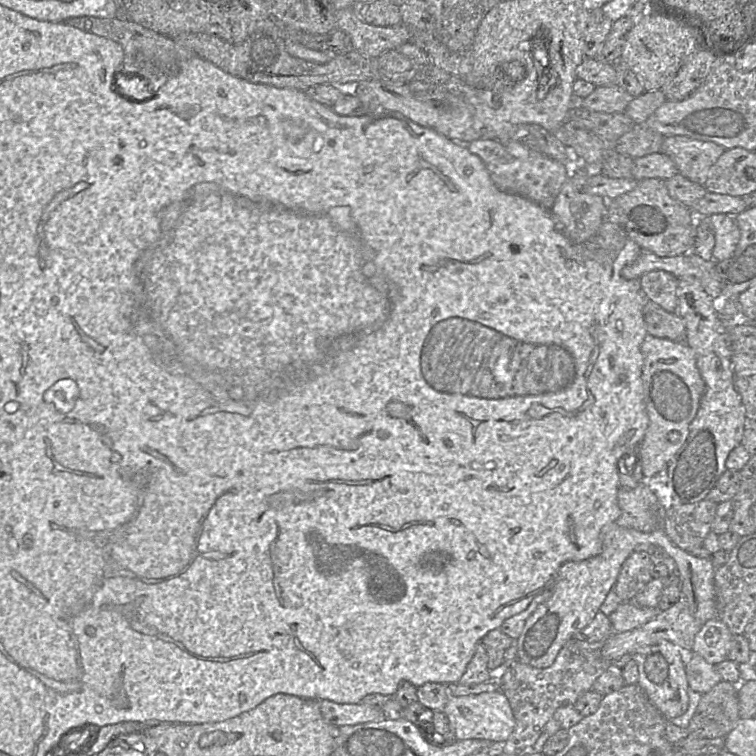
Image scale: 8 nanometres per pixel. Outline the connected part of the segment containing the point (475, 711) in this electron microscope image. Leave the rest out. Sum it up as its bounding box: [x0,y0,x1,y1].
[443,690,515,744]

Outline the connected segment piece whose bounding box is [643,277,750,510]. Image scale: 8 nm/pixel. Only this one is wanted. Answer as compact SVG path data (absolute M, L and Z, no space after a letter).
M692 277L679 279L677 288L678 315L683 319L685 342L695 354L705 392L698 412L689 426L689 435L669 461L664 473L645 480L659 500L663 510L668 506L696 503L707 499L721 475L727 470L729 453L740 445L747 420L741 396L734 386L728 334L719 318L718 301L706 293L700 282Z

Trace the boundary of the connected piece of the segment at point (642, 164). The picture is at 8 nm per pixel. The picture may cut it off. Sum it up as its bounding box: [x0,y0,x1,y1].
[632,151,678,180]

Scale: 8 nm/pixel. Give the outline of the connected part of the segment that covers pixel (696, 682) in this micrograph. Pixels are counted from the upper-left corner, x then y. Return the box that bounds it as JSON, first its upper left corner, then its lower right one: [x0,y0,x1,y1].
[684,651,722,694]

